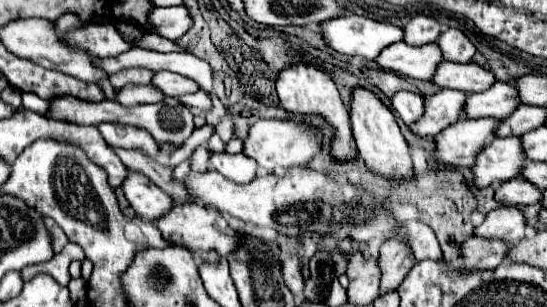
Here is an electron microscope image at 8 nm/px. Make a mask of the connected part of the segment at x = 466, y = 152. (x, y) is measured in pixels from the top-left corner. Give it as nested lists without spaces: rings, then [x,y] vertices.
[[[466,118],[444,128],[436,136],[436,162],[444,166],[468,166],[470,168],[472,162],[476,162],[476,154],[480,154],[480,150],[484,150],[484,146],[488,146],[496,138],[498,124],[500,120],[494,120],[494,118],[476,118],[476,120]]]

